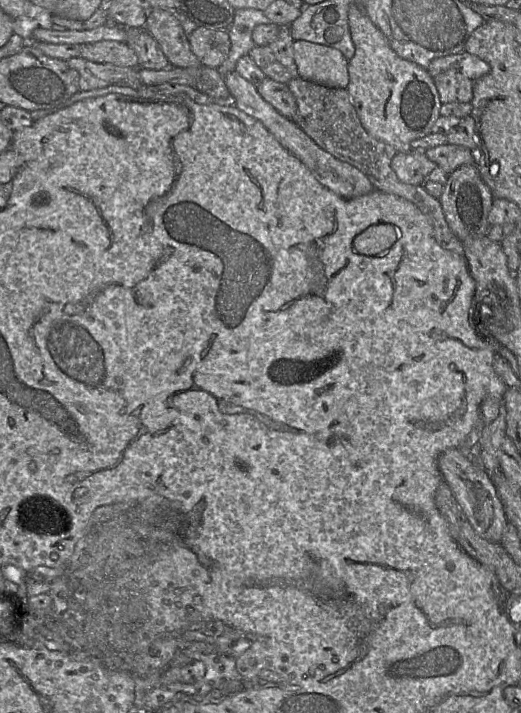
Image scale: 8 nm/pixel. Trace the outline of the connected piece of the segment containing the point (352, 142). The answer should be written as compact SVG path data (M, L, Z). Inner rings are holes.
M300 76L288 84L296 98L297 115L294 121L323 150L342 162L346 162L367 176L374 188L404 198L418 207L428 217L437 243L444 249L464 256L463 243L451 231L440 199L431 196L422 185L406 184L399 180L391 167L397 150L372 137L362 126L347 88L330 88Z

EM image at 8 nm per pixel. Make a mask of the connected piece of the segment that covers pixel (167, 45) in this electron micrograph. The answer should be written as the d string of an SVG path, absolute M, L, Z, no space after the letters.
M149 9L145 28L157 41L172 66L188 68L202 65L193 53L180 21L172 11Z

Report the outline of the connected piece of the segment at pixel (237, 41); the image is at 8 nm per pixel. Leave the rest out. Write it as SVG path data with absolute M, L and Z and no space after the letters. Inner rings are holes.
M237 9L235 10L232 25L227 30L230 37L231 48L227 59L217 68L220 75L226 76L235 70L238 59L248 55L256 45L252 39L254 27L261 24L272 23L261 10Z

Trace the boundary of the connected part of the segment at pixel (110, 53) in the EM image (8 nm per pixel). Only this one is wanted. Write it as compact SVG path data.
M102 40L95 43L80 44L80 56L95 63L110 63L121 67L138 68L138 57L134 50L124 42Z

